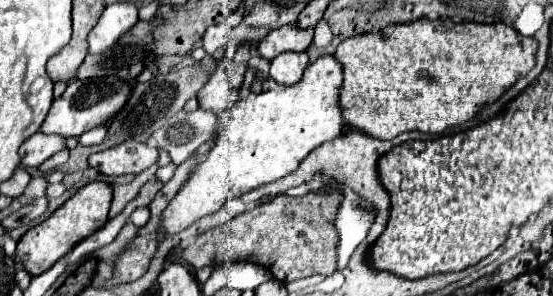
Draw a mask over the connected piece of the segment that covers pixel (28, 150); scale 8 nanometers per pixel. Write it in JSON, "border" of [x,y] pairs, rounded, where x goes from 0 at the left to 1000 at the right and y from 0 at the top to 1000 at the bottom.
{"border":[[[67,446],[52,473],[45,473],[38,486],[38,500],[34,500],[38,561],[67,568],[89,527],[96,527],[99,514],[107,514],[114,500],[118,500],[118,466],[110,466],[110,459],[85,459],[78,446]]]}

